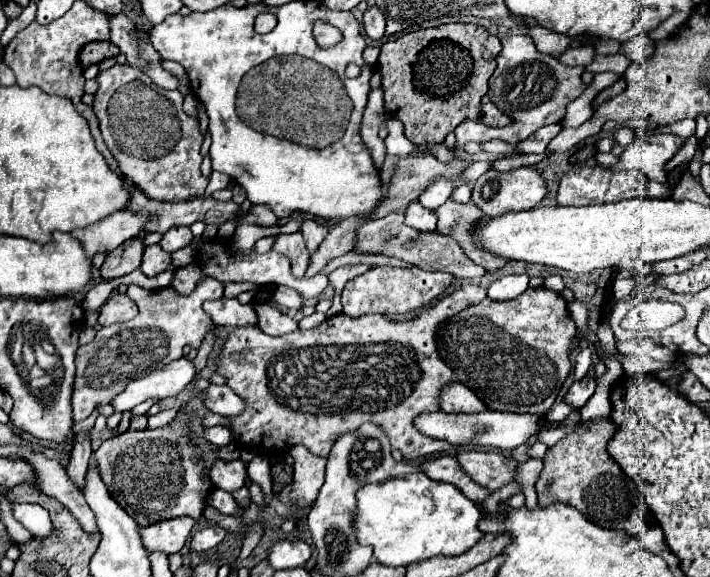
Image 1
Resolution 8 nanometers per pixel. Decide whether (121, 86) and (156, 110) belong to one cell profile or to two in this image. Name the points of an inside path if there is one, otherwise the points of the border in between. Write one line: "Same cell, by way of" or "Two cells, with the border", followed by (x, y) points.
Same cell, by way of (142, 97)

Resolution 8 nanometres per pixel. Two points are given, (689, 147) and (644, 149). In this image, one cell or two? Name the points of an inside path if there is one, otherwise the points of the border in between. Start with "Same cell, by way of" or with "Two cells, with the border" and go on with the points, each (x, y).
Two cells, with the border (668, 172), (666, 171), (666, 165), (674, 157), (676, 157), (677, 152), (680, 152), (680, 149), (683, 147), (684, 141)

